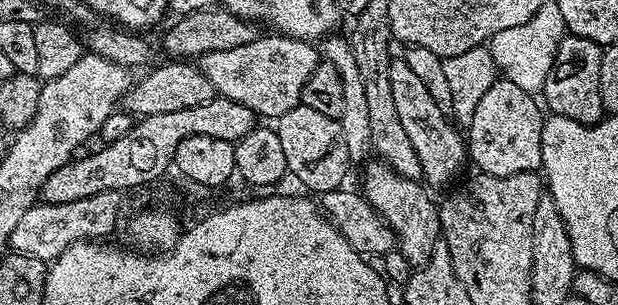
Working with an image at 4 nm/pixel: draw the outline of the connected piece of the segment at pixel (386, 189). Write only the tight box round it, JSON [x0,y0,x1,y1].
[359,159,442,267]

